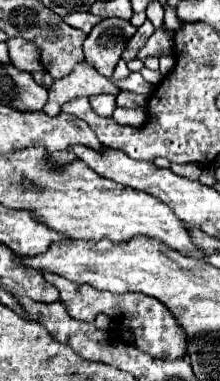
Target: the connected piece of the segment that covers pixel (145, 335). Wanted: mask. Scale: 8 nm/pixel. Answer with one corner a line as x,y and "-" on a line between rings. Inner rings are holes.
45,272
45,280
49,284
53,284
59,294
61,294
61,302
65,302
67,312
75,318
75,320
83,320
83,322
93,322
97,314
107,314
113,320
123,322
125,326
129,326
133,330
135,336
135,346
153,356
153,358
183,358
187,354
187,340
185,340
185,332
179,326
179,322
169,314
169,310
155,298
145,296
145,294
111,294
111,292
101,292
95,290
87,284
75,284
69,282
61,276
49,274

